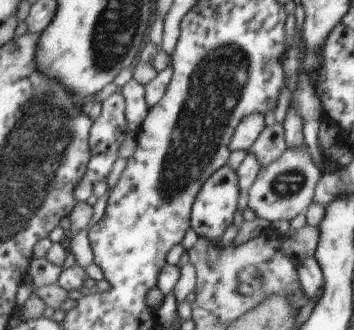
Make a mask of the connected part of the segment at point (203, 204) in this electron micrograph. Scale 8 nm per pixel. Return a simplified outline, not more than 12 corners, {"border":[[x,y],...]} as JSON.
{"border":[[224,167],[204,187],[193,229],[219,242],[237,212],[236,171]]}

